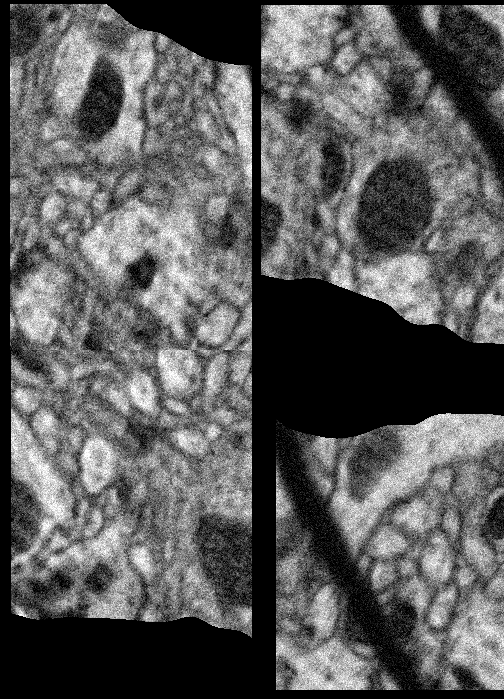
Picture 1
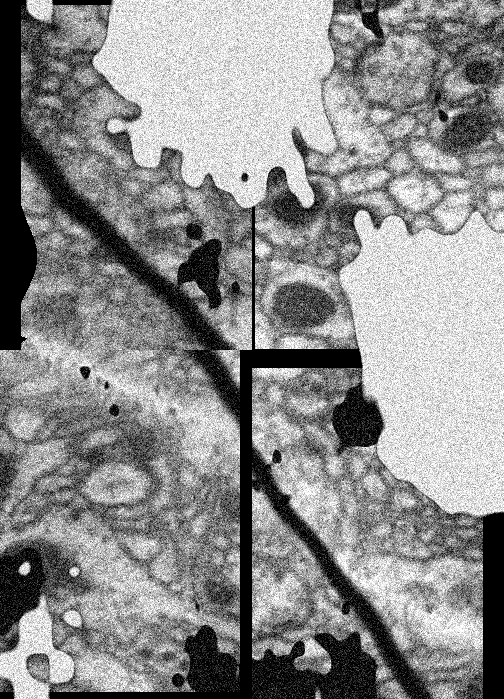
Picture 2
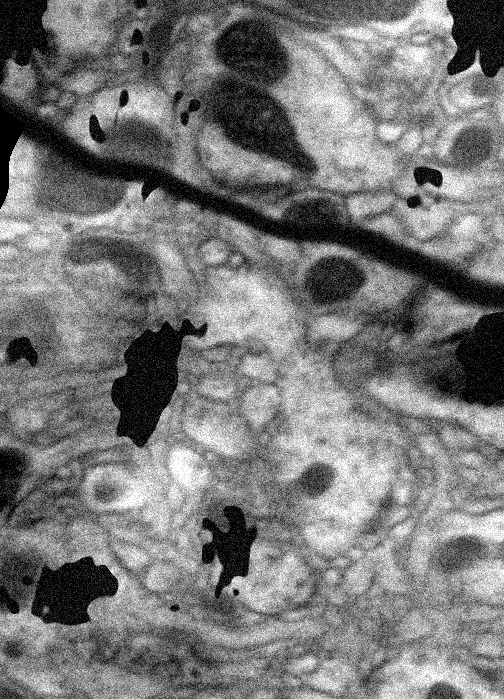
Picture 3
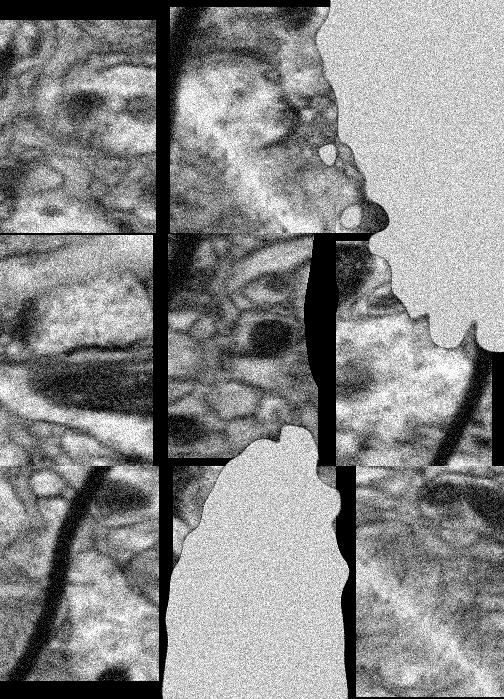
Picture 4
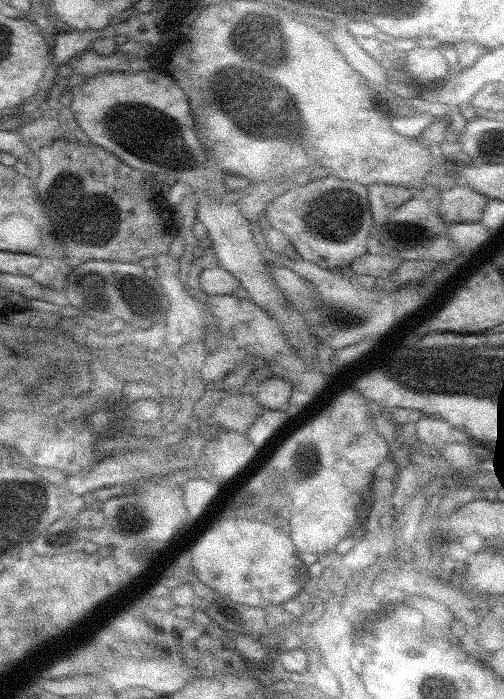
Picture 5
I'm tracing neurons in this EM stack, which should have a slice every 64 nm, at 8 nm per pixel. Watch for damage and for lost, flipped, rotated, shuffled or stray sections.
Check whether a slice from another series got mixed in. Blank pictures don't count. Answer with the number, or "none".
none

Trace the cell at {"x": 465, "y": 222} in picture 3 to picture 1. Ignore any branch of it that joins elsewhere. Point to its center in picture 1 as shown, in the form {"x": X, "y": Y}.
{"x": 417, "y": 522}

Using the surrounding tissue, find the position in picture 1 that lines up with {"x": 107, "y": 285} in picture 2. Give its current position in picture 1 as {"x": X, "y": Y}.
{"x": 294, "y": 179}

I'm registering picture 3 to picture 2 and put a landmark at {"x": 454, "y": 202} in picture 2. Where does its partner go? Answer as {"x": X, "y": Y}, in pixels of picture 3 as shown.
{"x": 455, "y": 230}

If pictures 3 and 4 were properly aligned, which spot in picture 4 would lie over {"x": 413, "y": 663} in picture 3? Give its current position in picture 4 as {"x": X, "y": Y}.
{"x": 44, "y": 215}

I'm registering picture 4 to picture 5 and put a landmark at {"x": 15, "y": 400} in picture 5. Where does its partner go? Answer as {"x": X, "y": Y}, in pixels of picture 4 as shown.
{"x": 380, "y": 622}

